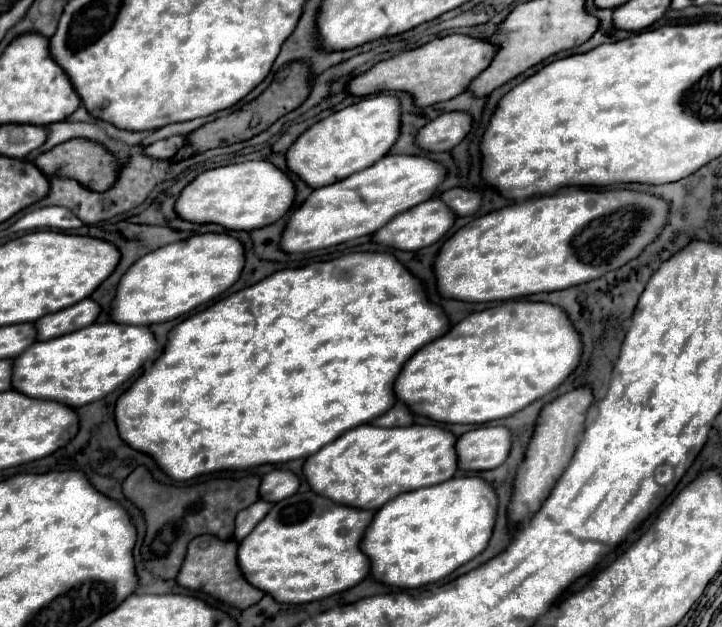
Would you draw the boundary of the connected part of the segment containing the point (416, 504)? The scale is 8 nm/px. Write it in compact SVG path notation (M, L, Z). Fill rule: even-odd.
M473 476L399 494L377 510L361 538L361 552L371 562L371 578L397 588L419 588L449 576L487 546L495 514L493 488Z

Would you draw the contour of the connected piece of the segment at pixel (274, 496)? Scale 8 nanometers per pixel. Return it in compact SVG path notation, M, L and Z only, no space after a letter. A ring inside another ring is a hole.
M273 470L269 472L259 486L261 500L265 502L279 502L291 496L299 488L299 478L289 470Z

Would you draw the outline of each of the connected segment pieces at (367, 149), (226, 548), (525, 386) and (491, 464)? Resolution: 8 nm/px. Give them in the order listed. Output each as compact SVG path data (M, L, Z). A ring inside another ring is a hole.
M371 96L365 98L353 106L347 106L319 122L315 122L313 126L309 126L287 150L285 154L285 162L287 168L291 172L295 172L309 188L321 188L323 184L333 184L337 180L343 180L345 176L351 176L353 172L361 172L365 170L369 164L377 162L379 158L383 158L389 148L395 144L397 136L399 136L399 126L401 126L401 108L399 108L399 100L395 96Z
M209 534L205 536L197 536L189 542L187 546L187 556L183 560L183 566L179 570L179 574L175 576L175 582L187 590L193 592L205 592L229 606L235 608L249 608L253 604L257 604L263 598L263 592L253 588L251 584L245 582L245 578L239 572L237 566L237 542L235 540L217 540Z
M511 300L473 312L445 336L425 344L401 368L393 392L411 414L451 424L507 418L557 388L579 364L581 340L565 310L545 302Z
M503 426L469 430L455 442L457 466L461 470L493 470L505 462L511 448L511 434Z

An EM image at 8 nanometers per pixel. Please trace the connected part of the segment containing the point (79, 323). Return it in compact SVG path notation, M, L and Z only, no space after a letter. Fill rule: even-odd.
M85 298L65 310L53 312L43 316L41 320L35 322L35 330L37 330L37 340L51 340L75 330L81 330L89 324L93 324L99 316L101 308L97 302L93 302L91 298Z

